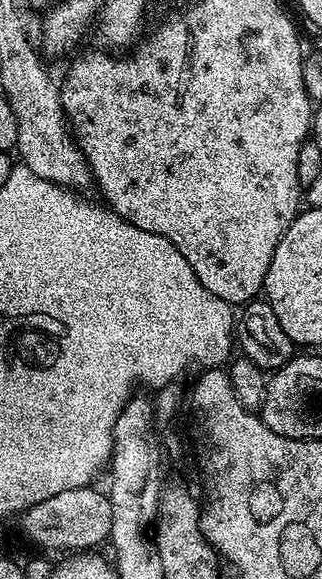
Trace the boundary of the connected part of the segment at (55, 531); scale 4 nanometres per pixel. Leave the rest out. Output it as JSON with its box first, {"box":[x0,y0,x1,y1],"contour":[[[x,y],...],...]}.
{"box":[21,486,112,554],"contour":[[[94,486],[64,490],[61,494],[52,494],[44,502],[36,502],[21,517],[22,528],[34,544],[42,548],[55,548],[58,554],[77,554],[97,549],[97,544],[107,543],[112,530],[112,506],[105,491],[97,492]]]}

